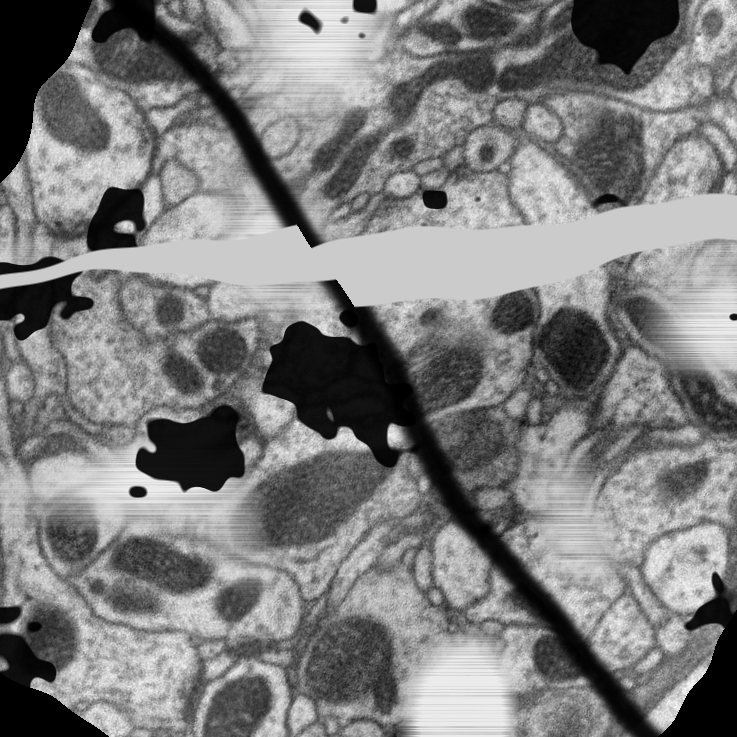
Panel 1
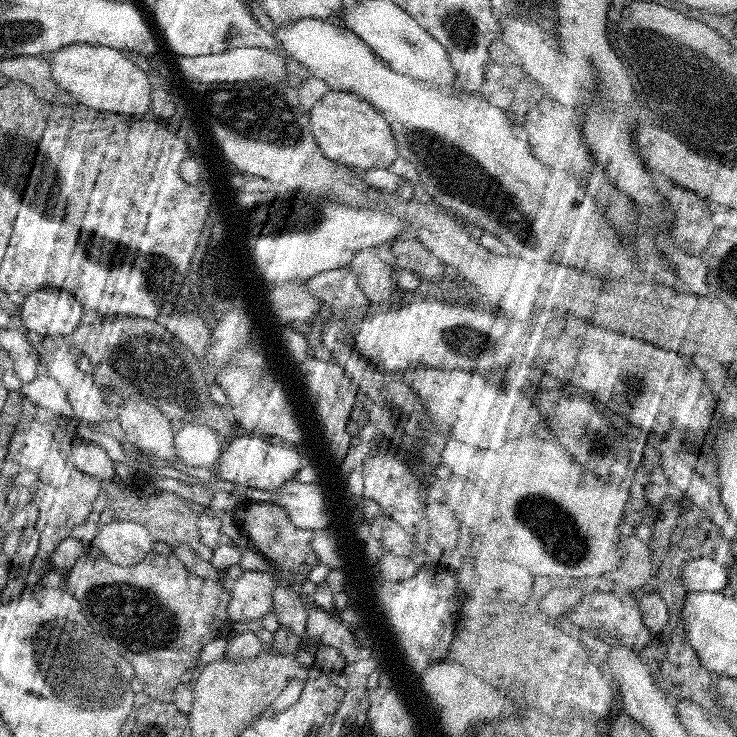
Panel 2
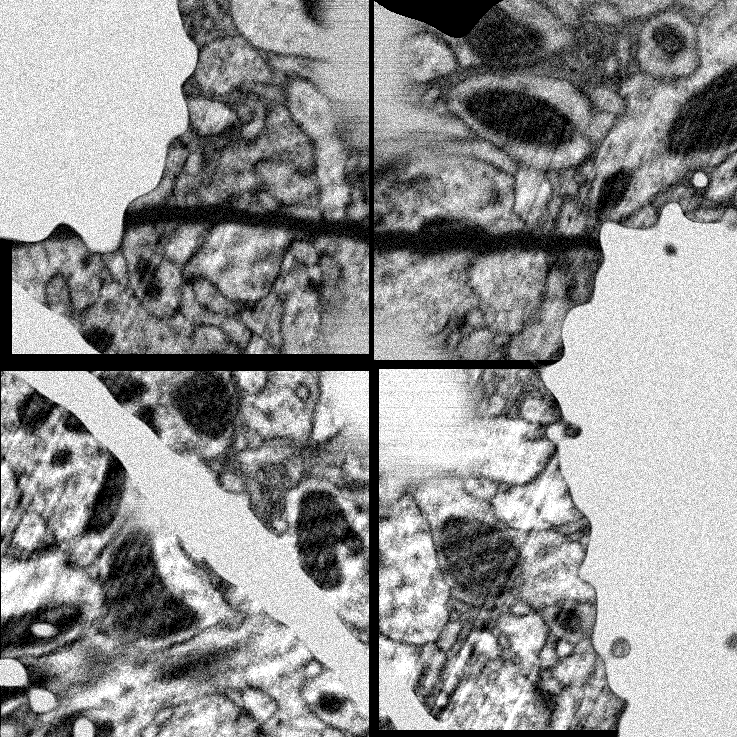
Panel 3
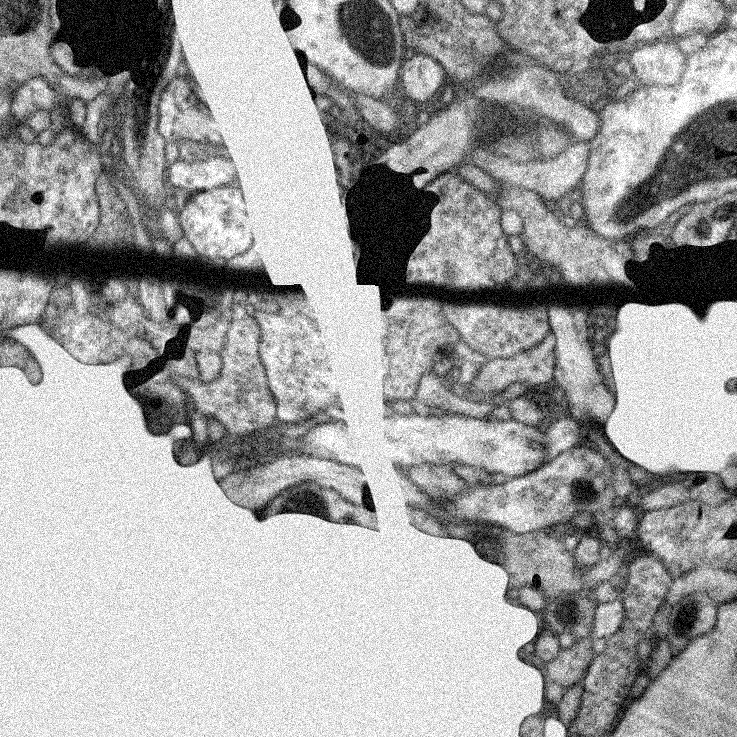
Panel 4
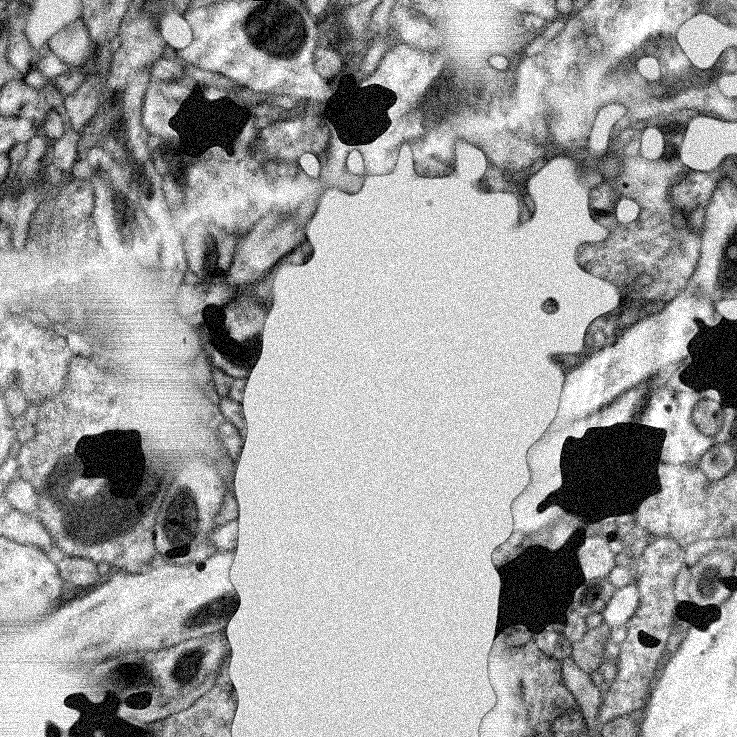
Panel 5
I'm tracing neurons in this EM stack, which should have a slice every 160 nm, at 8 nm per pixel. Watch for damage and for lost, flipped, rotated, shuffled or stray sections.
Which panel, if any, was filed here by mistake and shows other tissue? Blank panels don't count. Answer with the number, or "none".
2

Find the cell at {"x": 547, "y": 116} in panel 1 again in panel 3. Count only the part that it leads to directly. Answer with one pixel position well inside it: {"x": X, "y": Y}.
{"x": 424, "y": 58}

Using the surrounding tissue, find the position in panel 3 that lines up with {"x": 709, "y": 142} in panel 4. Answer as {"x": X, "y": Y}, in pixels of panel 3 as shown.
{"x": 711, "y": 107}

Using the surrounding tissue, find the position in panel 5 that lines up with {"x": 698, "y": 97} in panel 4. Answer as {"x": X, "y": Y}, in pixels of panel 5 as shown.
{"x": 615, "y": 41}

